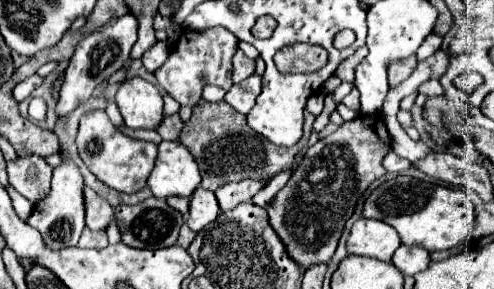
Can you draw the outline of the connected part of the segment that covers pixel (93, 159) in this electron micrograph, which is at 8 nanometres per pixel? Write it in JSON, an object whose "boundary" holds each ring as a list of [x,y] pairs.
{"boundary":[[[91,110],[81,118],[79,132],[77,132],[77,150],[85,166],[101,182],[125,194],[133,194],[143,186],[147,186],[147,178],[153,170],[155,156],[157,156],[157,144],[125,136],[111,124],[105,110]]]}

